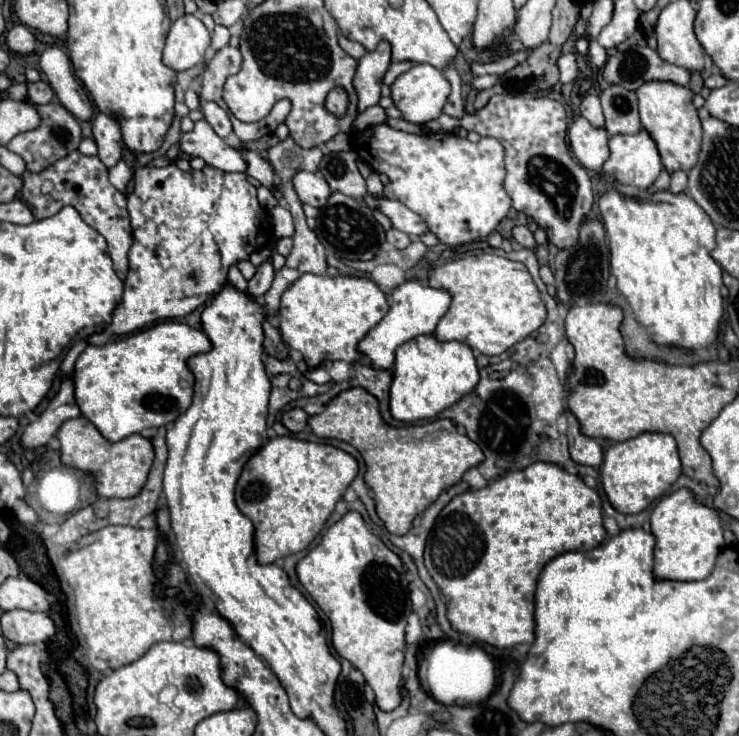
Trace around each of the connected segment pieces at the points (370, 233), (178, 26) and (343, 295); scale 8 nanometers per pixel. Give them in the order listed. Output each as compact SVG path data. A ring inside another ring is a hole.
M332 193L326 207L320 209L318 217L316 217L316 235L318 239L326 245L326 247L334 247L336 255L340 259L348 259L348 261L368 261L374 259L374 255L378 253L380 245L386 241L386 231L382 229L382 225L374 219L372 209L364 203L364 201L356 201L344 193Z
M184 15L176 19L168 31L164 45L164 63L176 73L190 69L204 61L204 53L210 47L210 33L196 15Z
M304 273L282 295L280 303L280 333L290 349L304 355L310 367L324 361L352 363L360 357L360 339L388 313L388 299L376 283L364 277L328 277Z

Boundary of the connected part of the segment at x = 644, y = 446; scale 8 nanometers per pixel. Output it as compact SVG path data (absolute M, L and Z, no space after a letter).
M642 433L634 439L614 443L608 447L604 455L604 463L600 467L602 487L610 501L610 505L624 515L634 515L644 511L652 501L662 497L672 483L680 477L680 459L676 441L666 433Z

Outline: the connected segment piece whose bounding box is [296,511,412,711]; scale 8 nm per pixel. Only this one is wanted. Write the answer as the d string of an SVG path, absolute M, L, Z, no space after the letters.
M348 511L338 523L328 527L320 543L296 565L298 581L302 587L310 593L310 597L316 601L316 605L326 613L326 617L332 623L332 647L336 653L350 661L352 667L356 667L366 683L374 689L376 705L382 711L392 711L402 701L402 663L404 663L404 627L406 619L412 613L410 595L408 595L408 581L406 581L406 569L396 553L392 553L376 535L372 535L360 513Z

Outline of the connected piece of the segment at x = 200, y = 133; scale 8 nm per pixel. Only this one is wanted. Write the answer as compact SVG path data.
M198 121L194 131L184 133L180 139L180 149L192 157L202 157L208 165L222 171L246 171L246 161L242 153L230 147L206 121Z

